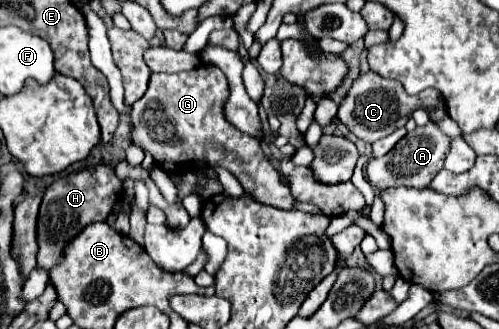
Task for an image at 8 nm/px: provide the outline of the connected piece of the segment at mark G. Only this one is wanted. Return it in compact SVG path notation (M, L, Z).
M201 64L189 72L179 74L151 74L149 88L143 98L131 106L135 124L133 142L153 154L157 166L171 174L185 174L189 170L205 170L221 166L229 170L245 190L255 190L257 202L289 210L293 206L291 192L281 184L277 170L265 158L261 144L231 126L225 118L225 102L229 98L227 76L209 64Z

